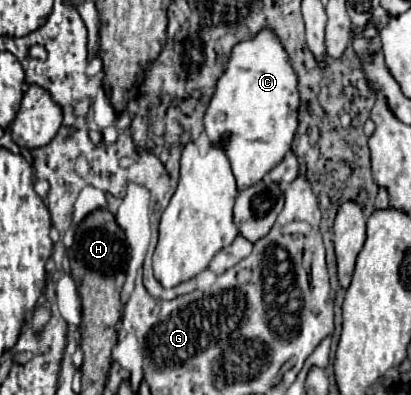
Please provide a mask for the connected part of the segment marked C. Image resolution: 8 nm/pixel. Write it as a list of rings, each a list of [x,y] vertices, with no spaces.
[[[258,31],[258,35],[234,45],[204,115],[204,127],[212,143],[220,143],[222,135],[230,133],[224,149],[240,191],[258,183],[290,151],[298,129],[298,111],[298,77],[278,35]]]

